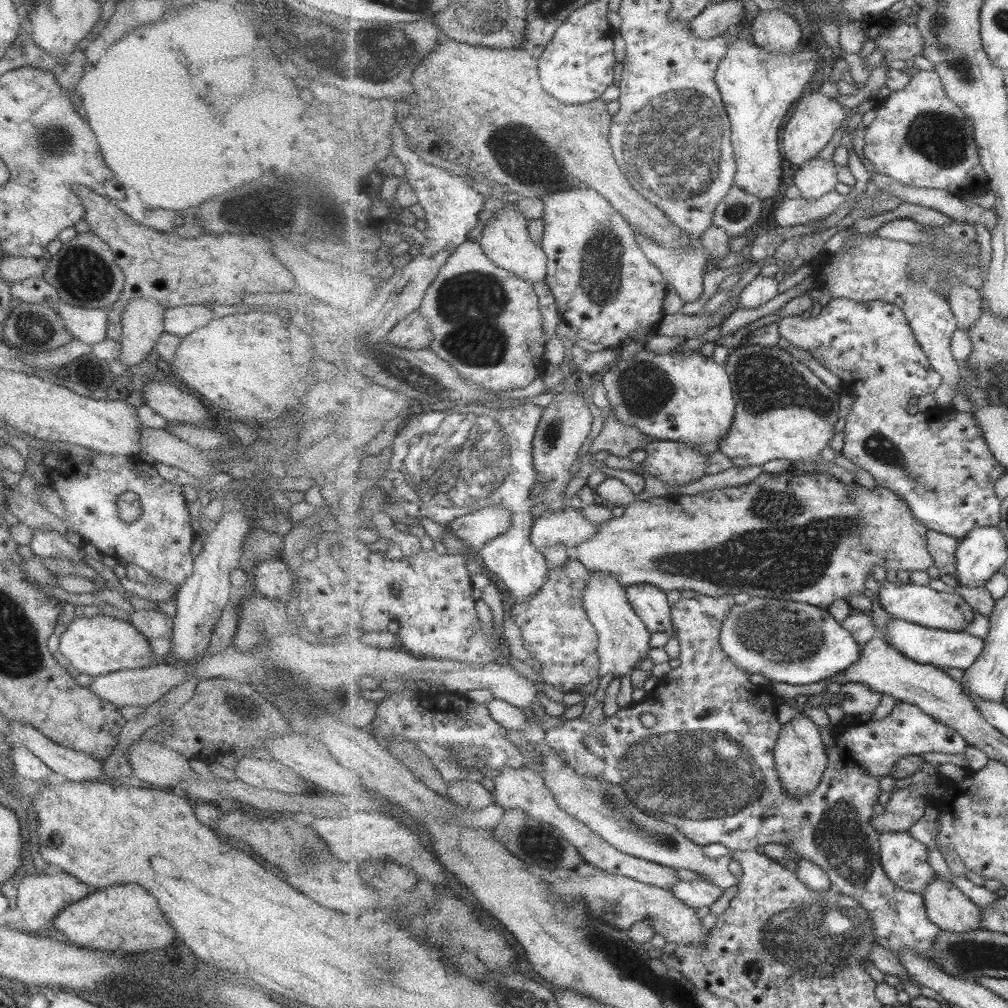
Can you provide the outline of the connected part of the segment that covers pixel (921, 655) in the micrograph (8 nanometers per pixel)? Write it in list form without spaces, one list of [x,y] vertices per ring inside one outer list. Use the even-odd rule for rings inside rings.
[[[891,616],[887,623],[886,636],[883,637],[899,652],[915,662],[936,667],[960,668],[966,672],[974,666],[985,648],[985,639],[977,638],[964,631],[937,630],[936,628],[921,626],[919,623],[907,622],[906,619]]]

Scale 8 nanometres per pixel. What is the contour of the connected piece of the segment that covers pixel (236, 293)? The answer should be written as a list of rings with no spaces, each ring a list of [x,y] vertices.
[[[71,185],[71,191],[79,198],[84,210],[84,220],[89,230],[96,234],[114,254],[115,264],[124,274],[124,288],[120,297],[112,308],[108,309],[106,338],[118,341],[122,326],[121,311],[131,297],[145,297],[155,299],[165,309],[181,305],[203,305],[211,308],[214,305],[225,306],[241,303],[242,296],[255,293],[269,292],[271,296],[277,290],[289,290],[295,286],[293,276],[282,267],[281,260],[271,256],[270,246],[273,242],[263,238],[262,235],[222,233],[203,233],[198,237],[183,238],[174,232],[159,232],[131,220],[113,201],[107,197],[99,196],[83,185]]]

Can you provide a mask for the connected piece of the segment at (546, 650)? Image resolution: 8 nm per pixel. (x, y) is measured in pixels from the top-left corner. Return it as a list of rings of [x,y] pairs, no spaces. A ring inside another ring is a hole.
[[[578,559],[567,561],[562,567],[551,567],[550,577],[542,589],[529,600],[519,601],[511,608],[511,617],[519,626],[523,647],[540,662],[540,676],[547,685],[565,693],[592,689],[600,674],[601,659],[598,651],[599,635],[586,611],[583,593],[589,582],[590,571]]]

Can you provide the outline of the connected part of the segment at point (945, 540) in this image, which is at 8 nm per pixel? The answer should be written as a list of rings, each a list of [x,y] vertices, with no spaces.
[[[929,530],[928,549],[940,570],[939,578],[947,584],[948,589],[956,590],[961,584],[958,579],[958,548],[961,540]]]

